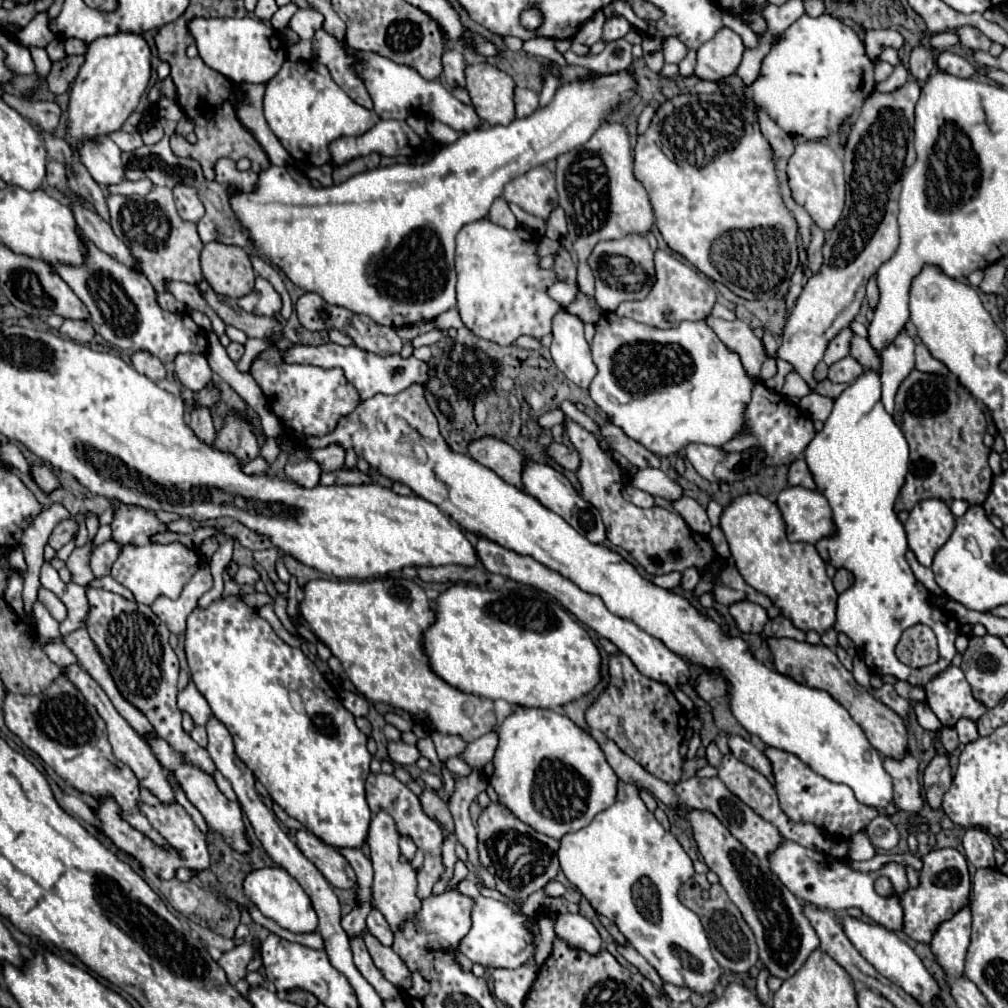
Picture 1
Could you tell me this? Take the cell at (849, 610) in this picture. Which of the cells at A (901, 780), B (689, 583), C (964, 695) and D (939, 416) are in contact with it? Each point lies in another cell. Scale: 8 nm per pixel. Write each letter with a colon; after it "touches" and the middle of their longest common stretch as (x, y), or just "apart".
A: apart
B: apart
C: touches (938, 676)
D: touches (908, 462)

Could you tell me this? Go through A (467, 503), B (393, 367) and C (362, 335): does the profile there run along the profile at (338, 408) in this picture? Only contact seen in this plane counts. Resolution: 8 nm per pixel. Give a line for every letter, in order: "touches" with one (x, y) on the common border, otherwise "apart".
A: touches (333, 429)
B: touches (325, 368)
C: apart

